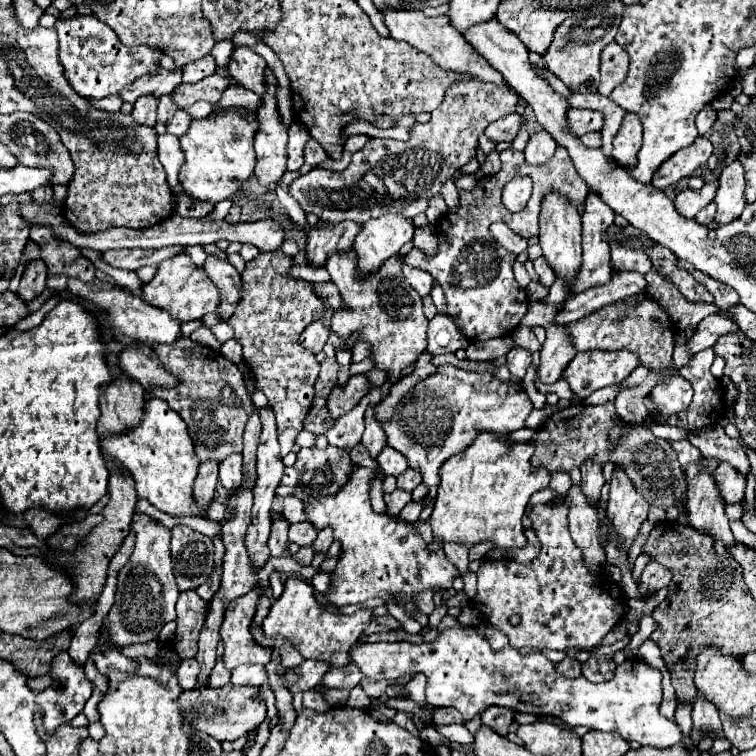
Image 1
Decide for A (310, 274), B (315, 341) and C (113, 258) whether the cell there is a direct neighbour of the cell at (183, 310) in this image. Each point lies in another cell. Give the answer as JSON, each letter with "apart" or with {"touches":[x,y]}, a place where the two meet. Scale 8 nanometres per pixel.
{"A":"apart","B":"apart","C":{"touches":[171,257]}}

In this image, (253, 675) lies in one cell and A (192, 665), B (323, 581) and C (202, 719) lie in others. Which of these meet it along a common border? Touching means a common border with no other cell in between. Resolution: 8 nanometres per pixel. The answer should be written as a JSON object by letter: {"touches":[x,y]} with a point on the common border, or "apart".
{"A":"apart","B":"apart","C":{"touches":[244,685]}}

